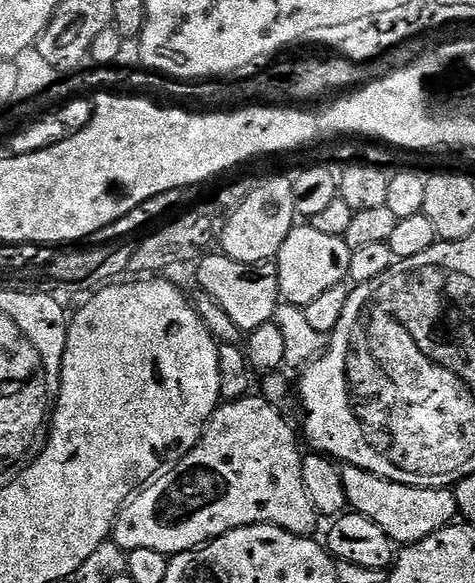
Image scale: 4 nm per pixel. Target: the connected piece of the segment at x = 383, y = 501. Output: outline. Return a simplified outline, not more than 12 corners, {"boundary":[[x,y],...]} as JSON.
{"boundary":[[349,465],[347,504],[396,545],[459,518],[450,487],[413,487]]}

